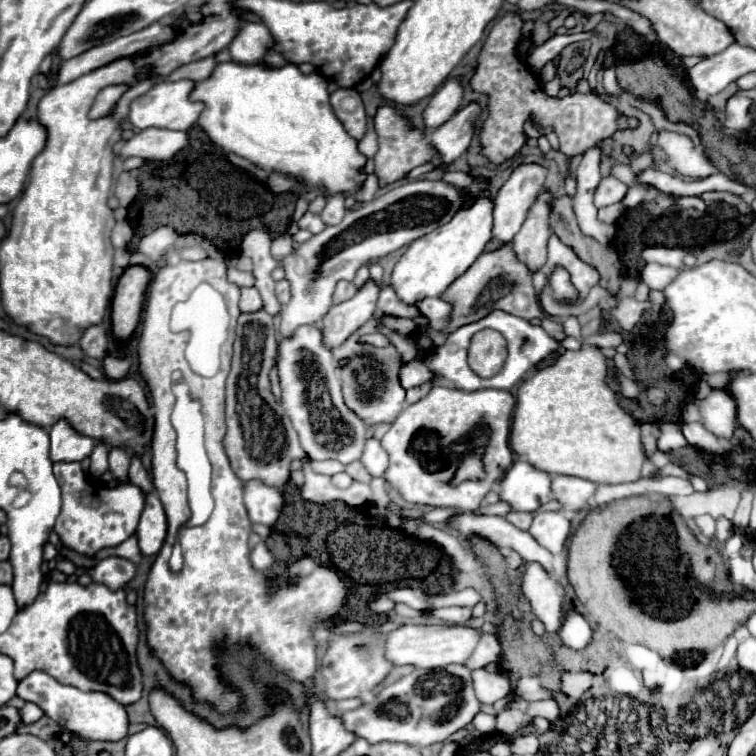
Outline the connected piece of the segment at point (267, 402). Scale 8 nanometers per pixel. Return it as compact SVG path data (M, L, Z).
M265 311L241 315L237 335L239 337L235 339L233 365L227 377L227 433L223 439L223 447L229 457L231 469L241 481L259 479L269 487L281 489L291 477L291 461L303 461L309 457L299 445L289 417L283 413L281 403L271 391L269 371L273 369L277 357L277 331L273 325L273 317Z

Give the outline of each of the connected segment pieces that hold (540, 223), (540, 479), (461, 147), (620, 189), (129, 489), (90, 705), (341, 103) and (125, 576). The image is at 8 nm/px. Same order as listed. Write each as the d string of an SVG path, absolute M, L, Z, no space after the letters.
M539 193L537 201L529 209L529 215L519 229L519 233L513 237L511 249L515 257L529 267L531 273L537 273L547 263L547 239L551 233L547 213L551 211L553 195Z
M515 461L507 473L503 475L501 483L499 483L499 499L505 501L511 511L537 511L541 505L545 505L551 499L551 477L531 465L527 465L525 461Z
M473 103L457 111L447 123L429 133L431 147L437 151L437 157L443 161L445 167L467 151L475 133L473 123L477 121L477 117L479 117L479 107Z
M603 177L599 183L599 189L595 193L595 205L597 207L607 207L613 203L619 203L627 193L627 185L621 183L615 177Z
M55 463L53 473L63 491L63 505L55 523L55 533L61 537L65 547L91 557L103 547L121 545L135 533L145 505L143 491L137 485L127 483L111 489L95 485L99 481L91 481L87 475L83 475L79 463Z
M35 671L19 683L17 695L25 701L31 701L31 703L39 705L49 719L53 719L63 729L67 729L75 735L81 735L85 739L91 739L91 741L121 741L121 739L127 737L129 715L127 715L123 705L119 705L117 701L111 701L111 697L107 697L105 693L87 693L87 691L75 689L71 685L61 685L51 675Z
M337 89L335 93L331 93L331 107L335 109L335 115L343 121L347 133L351 133L351 137L355 139L361 139L365 133L367 117L357 89Z
M107 557L101 559L93 567L83 567L79 569L81 573L87 573L95 583L107 585L111 591L121 589L135 577L135 565L123 557Z

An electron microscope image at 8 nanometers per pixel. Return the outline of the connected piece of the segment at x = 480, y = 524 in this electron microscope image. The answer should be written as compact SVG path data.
M461 513L453 517L449 525L459 529L459 533L465 537L479 535L479 537L489 539L497 547L515 549L523 557L523 561L537 561L549 575L555 575L553 555L547 549L543 549L529 533L511 525L505 517Z

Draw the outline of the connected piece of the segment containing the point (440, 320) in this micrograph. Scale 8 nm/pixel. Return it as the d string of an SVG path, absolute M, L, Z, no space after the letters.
M435 297L435 299L425 299L417 303L417 307L423 311L423 315L429 317L433 329L441 331L443 325L447 325L447 317L451 315L451 305L447 305L447 301L441 301L439 297Z

